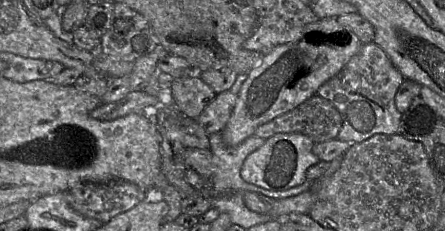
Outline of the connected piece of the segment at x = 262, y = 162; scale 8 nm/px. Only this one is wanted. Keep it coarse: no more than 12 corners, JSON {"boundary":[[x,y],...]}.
{"boundary":[[275,134],[247,156],[240,175],[268,190],[307,180],[320,160],[310,137]]}

